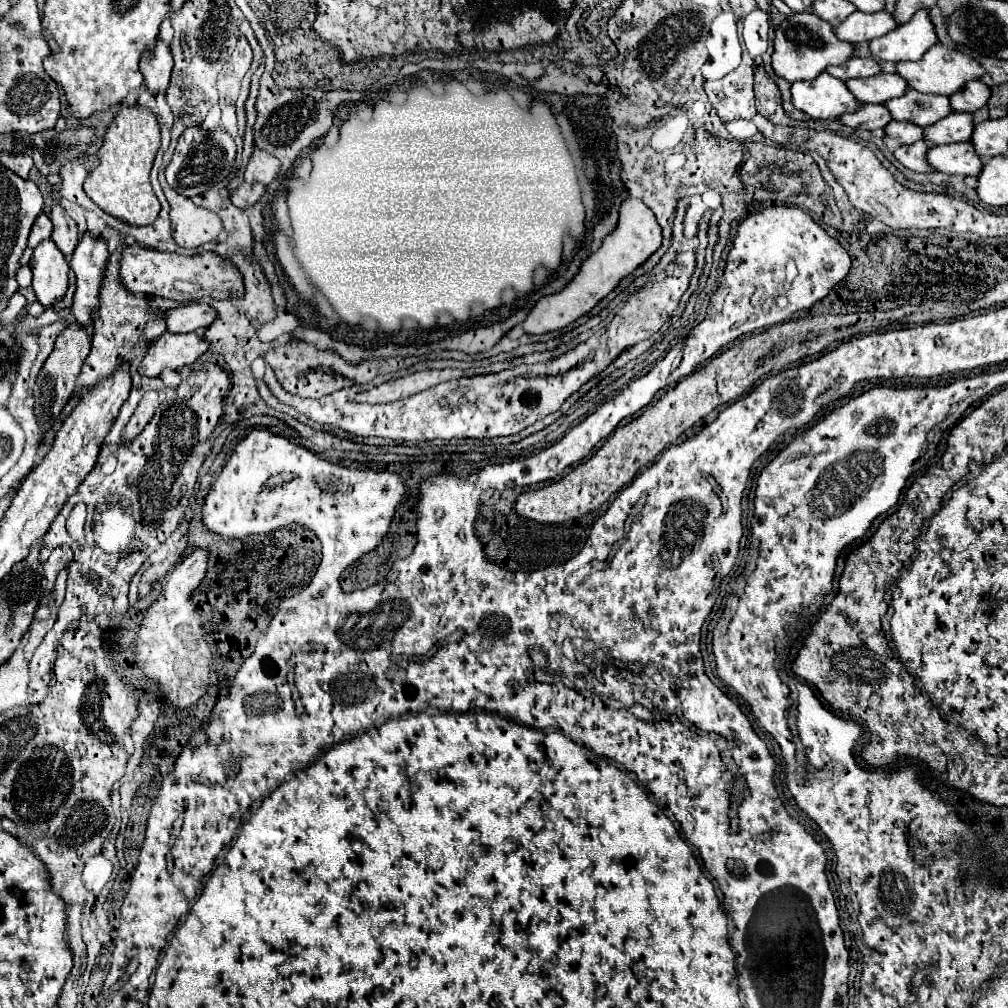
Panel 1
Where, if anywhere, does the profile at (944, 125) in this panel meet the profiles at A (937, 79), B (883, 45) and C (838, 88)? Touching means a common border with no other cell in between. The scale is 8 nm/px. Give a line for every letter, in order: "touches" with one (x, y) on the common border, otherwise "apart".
A: apart
B: apart
C: apart

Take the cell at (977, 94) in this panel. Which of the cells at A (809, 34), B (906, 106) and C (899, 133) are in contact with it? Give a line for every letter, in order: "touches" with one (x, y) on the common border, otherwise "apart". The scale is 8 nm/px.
A: apart
B: touches (949, 104)
C: apart

